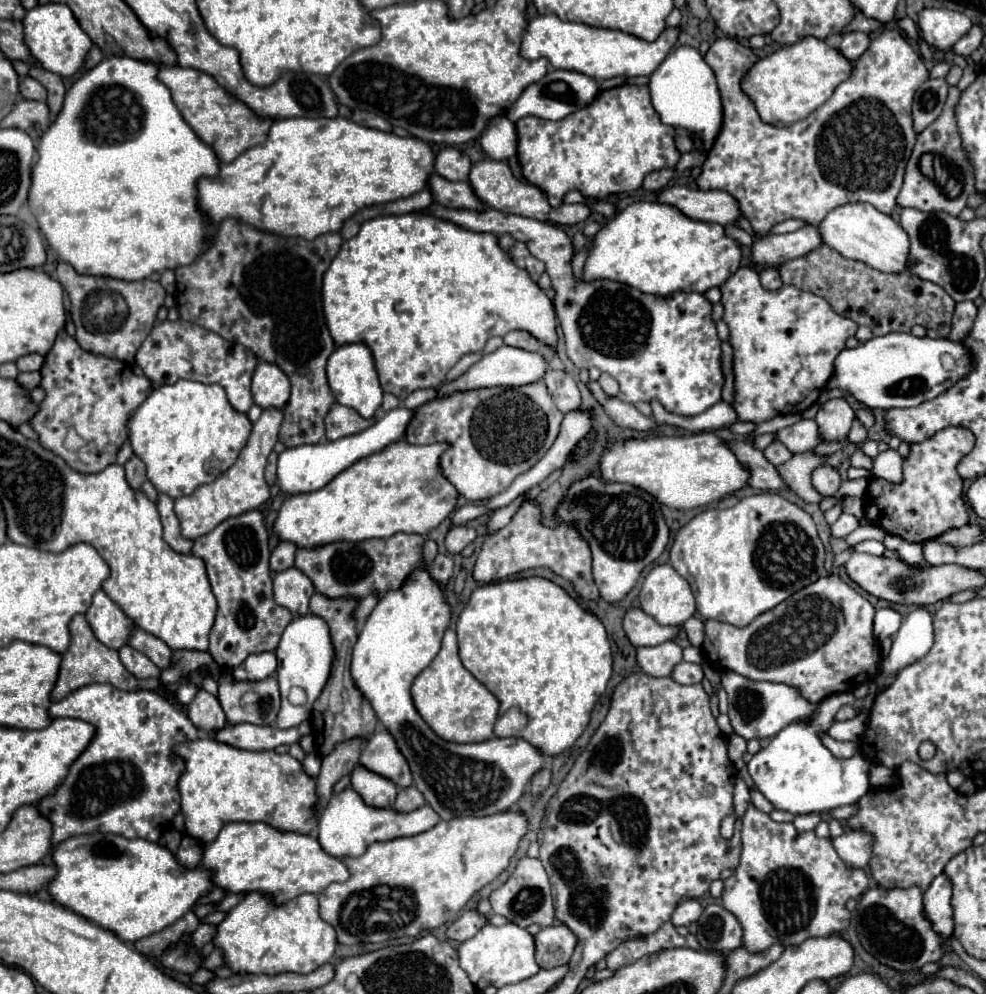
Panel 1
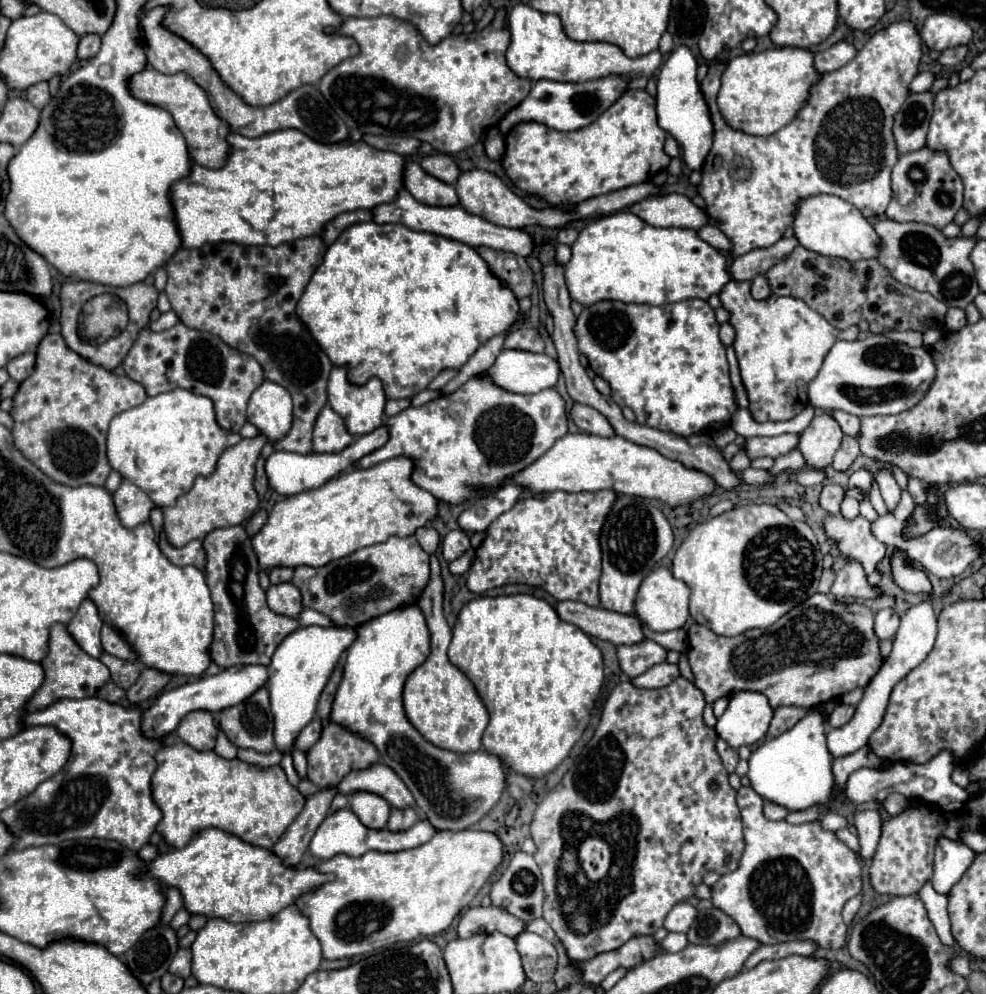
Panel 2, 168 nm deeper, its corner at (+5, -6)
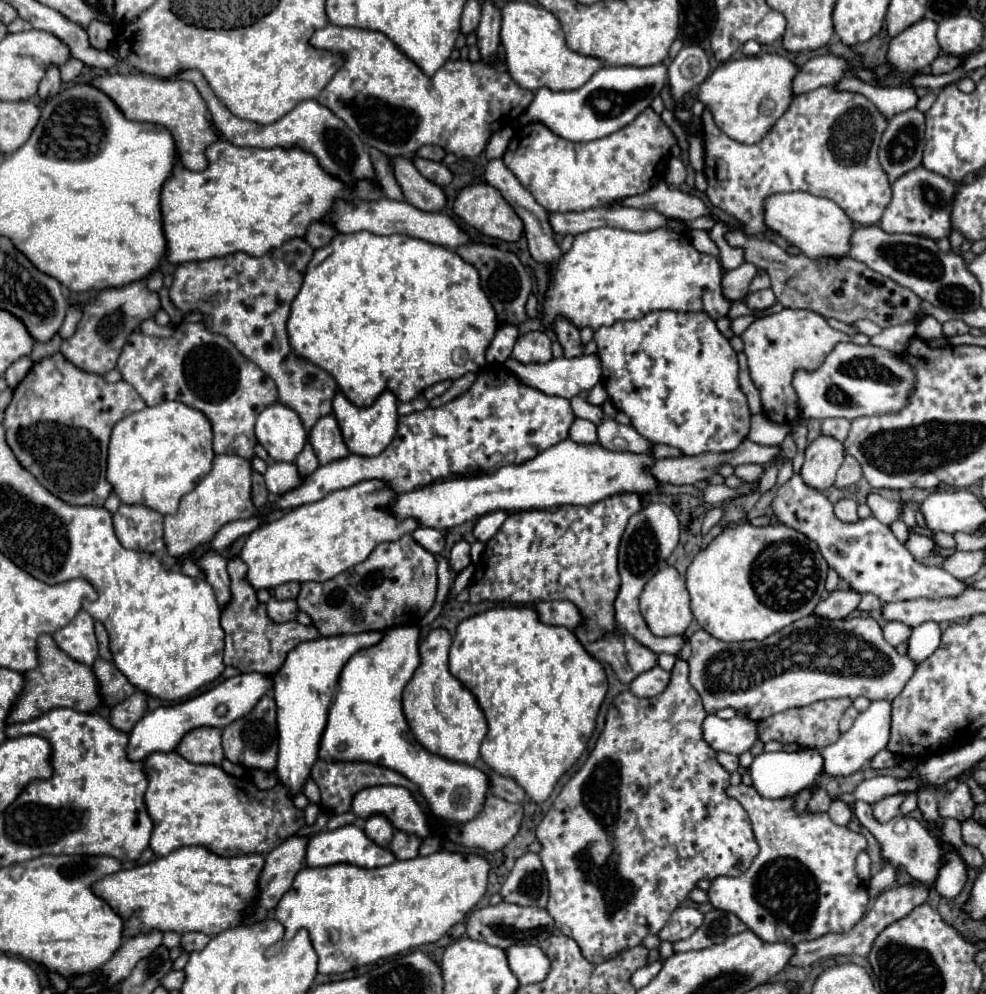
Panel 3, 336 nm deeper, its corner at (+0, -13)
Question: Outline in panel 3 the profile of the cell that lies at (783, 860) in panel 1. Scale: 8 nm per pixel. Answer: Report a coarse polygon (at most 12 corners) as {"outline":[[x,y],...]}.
{"outline":[[755,787],[759,855],[717,877],[715,909],[767,943],[855,927],[869,905],[861,833]]}

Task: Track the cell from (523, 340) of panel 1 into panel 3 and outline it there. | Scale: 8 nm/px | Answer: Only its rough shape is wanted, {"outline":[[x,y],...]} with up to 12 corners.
{"outline":[[543,331],[517,339],[511,357],[521,363],[551,359],[551,341]]}

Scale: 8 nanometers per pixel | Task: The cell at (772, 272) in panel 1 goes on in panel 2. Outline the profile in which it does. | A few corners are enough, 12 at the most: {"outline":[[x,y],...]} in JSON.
{"outline":[[760,274],[752,280],[752,298],[770,296],[768,280]]}

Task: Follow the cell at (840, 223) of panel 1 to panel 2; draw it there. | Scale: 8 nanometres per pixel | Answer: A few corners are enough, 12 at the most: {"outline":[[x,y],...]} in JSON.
{"outline":[[816,194],[796,202],[800,246],[846,260],[876,256],[856,206]]}

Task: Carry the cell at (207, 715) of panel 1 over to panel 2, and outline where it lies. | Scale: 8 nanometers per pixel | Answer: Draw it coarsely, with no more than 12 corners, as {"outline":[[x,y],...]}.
{"outline":[[210,712],[184,716],[178,736],[188,746],[214,750],[216,726]]}

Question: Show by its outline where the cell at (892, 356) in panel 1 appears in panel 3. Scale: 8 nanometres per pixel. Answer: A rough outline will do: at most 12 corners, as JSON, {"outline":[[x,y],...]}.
{"outline":[[839,343],[793,379],[803,417],[891,415],[915,367]]}

